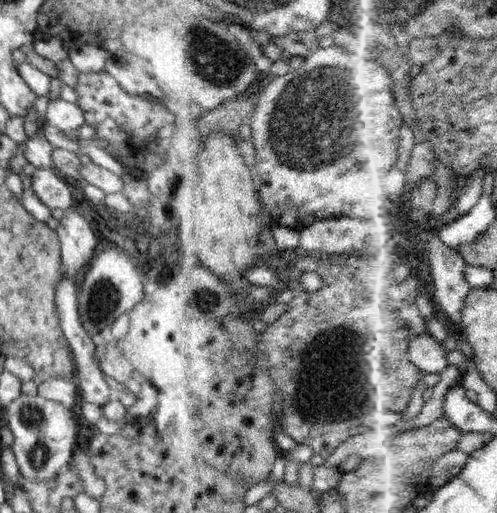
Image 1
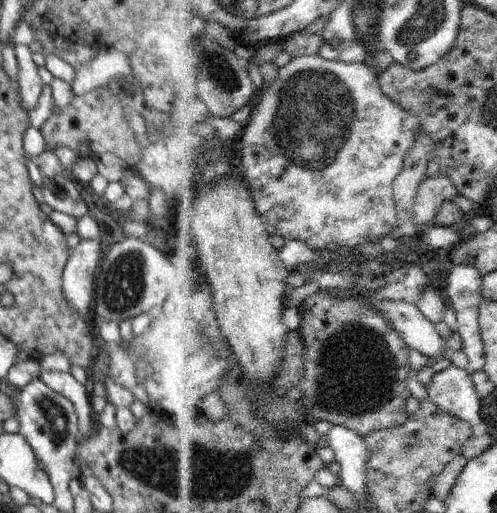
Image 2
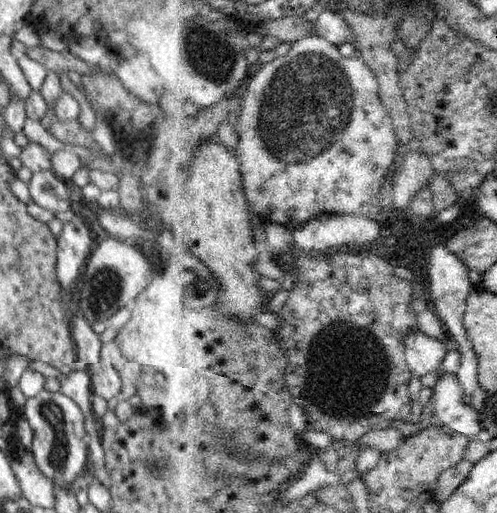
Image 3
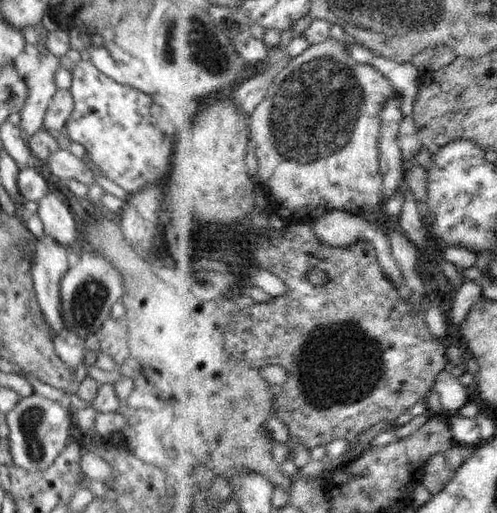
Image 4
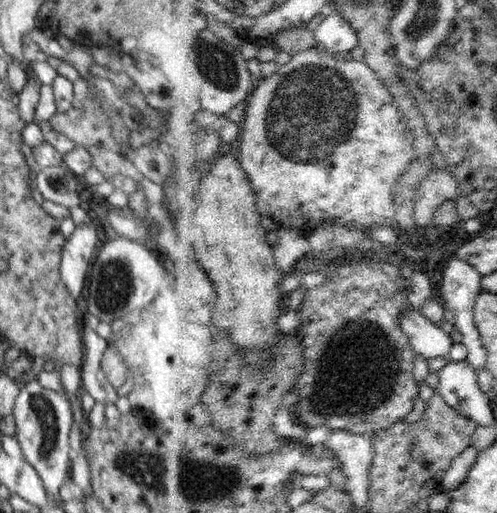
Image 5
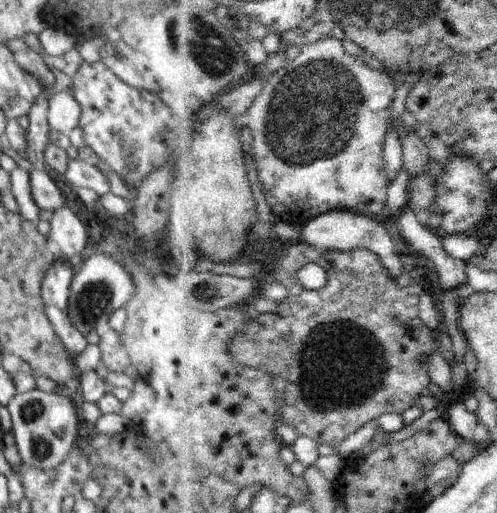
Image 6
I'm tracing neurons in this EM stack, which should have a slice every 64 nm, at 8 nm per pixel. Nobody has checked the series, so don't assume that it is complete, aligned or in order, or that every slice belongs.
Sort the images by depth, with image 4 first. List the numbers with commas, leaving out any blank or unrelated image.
4, 6, 1, 3, 5, 2

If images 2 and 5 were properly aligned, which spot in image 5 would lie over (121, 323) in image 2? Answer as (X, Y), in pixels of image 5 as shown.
(117, 323)

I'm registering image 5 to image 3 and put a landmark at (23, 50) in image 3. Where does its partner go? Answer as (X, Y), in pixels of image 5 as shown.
(35, 51)

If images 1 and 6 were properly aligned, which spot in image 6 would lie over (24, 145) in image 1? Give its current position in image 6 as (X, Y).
(24, 143)

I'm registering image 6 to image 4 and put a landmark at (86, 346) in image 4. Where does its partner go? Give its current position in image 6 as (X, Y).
(84, 346)

